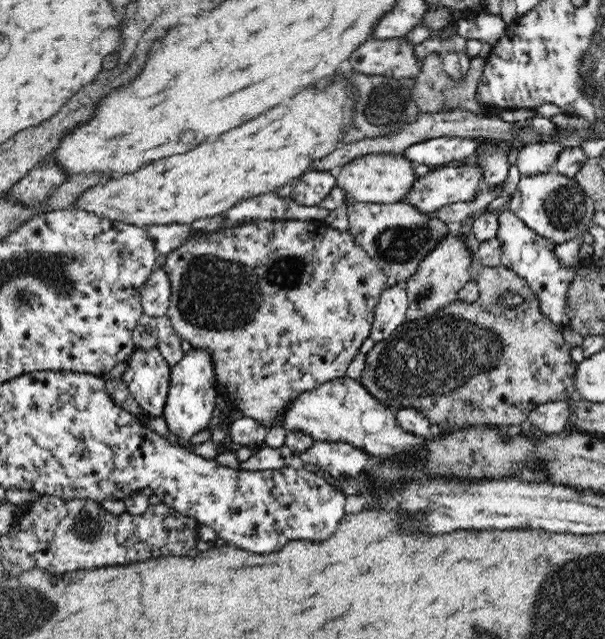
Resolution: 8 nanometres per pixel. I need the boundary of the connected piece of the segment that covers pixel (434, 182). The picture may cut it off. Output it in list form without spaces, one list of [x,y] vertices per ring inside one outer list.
[[[463,165],[461,167],[444,166],[430,169],[427,175],[417,179],[403,202],[414,207],[419,212],[432,214],[438,211],[438,209],[450,205],[450,203],[469,201],[483,188],[483,176],[480,169],[477,165]]]

